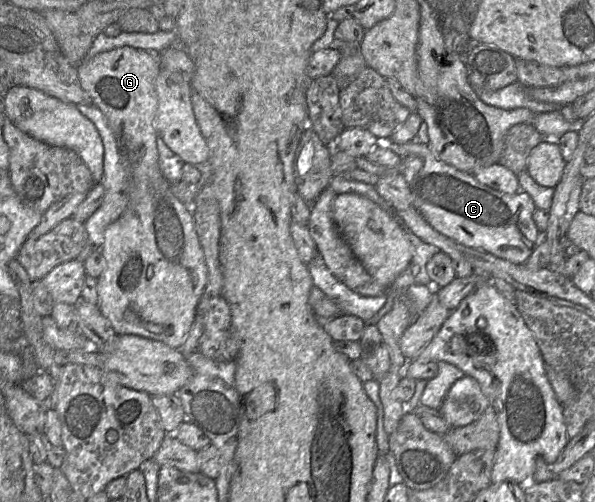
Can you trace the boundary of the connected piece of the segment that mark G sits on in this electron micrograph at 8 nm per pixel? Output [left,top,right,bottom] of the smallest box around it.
[77,46,208,350]

